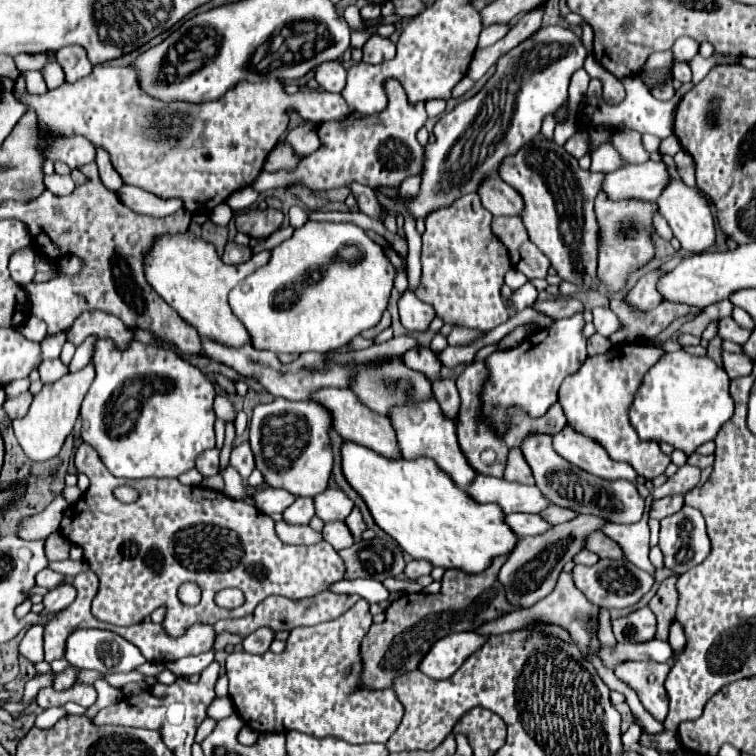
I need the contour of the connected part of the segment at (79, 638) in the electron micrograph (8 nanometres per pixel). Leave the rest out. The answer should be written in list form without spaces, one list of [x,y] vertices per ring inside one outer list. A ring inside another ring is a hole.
[[[78,630],[78,632],[72,632],[68,642],[66,642],[66,660],[72,666],[86,668],[86,670],[88,668],[98,670],[102,674],[132,672],[146,662],[144,656],[138,652],[138,648],[134,644],[130,644],[122,636],[118,636],[114,632],[108,632],[108,630]]]

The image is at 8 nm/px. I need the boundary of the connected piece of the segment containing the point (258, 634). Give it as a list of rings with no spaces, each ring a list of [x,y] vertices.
[[[258,628],[254,634],[244,638],[242,646],[250,654],[262,654],[270,648],[272,640],[274,640],[274,630],[272,628]]]

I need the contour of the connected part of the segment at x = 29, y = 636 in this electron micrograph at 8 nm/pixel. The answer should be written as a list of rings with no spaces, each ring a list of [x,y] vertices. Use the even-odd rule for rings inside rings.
[[[34,624],[32,628],[28,628],[26,636],[20,642],[20,654],[26,656],[30,662],[34,662],[34,658],[44,658],[42,638],[44,638],[44,624]]]

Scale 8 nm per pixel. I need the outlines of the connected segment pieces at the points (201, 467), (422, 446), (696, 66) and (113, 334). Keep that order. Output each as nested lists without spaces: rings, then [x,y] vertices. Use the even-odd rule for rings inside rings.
[[[210,448],[210,450],[202,452],[202,454],[196,458],[196,470],[198,470],[204,478],[218,474],[218,454],[220,454],[218,448]]]
[[[436,400],[406,404],[406,408],[394,408],[394,412],[390,414],[390,420],[394,424],[394,430],[398,432],[398,444],[406,460],[414,460],[420,456],[432,458],[446,474],[450,474],[454,484],[458,484],[458,488],[462,490],[466,490],[472,484],[472,480],[478,476],[478,472],[468,464],[464,452],[458,446],[456,422],[446,418],[446,414],[442,412]]]
[[[696,54],[688,64],[690,64],[690,68],[694,75],[694,79],[691,80],[693,85],[698,84],[702,81],[708,72],[714,68],[714,66],[718,66],[718,64],[732,64],[732,62],[738,62],[740,58],[738,56],[732,56],[732,54],[728,54],[728,56],[722,56],[722,54],[712,54],[710,58],[702,58],[700,54]]]
[[[100,310],[80,314],[72,328],[66,332],[68,340],[74,342],[76,346],[90,334],[96,334],[98,338],[112,338],[120,348],[124,348],[132,340],[132,330],[124,326],[120,318]]]

